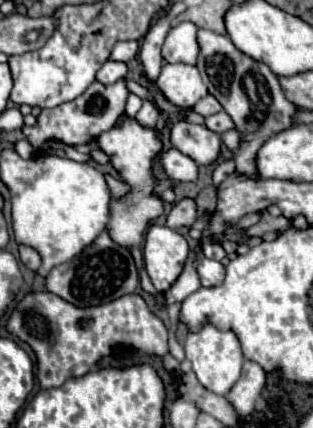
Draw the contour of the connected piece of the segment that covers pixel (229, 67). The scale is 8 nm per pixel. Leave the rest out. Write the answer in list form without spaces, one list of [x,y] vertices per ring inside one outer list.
[[[199,30],[197,38],[201,38],[201,58],[197,62],[197,68],[201,70],[203,82],[207,84],[209,94],[213,94],[223,106],[223,110],[231,116],[235,130],[239,132],[239,148],[233,152],[235,172],[259,180],[261,178],[257,170],[259,148],[273,134],[287,130],[295,124],[297,106],[285,98],[279,86],[279,78],[263,62],[257,62],[251,56],[237,50],[229,36],[213,34],[211,30]]]

